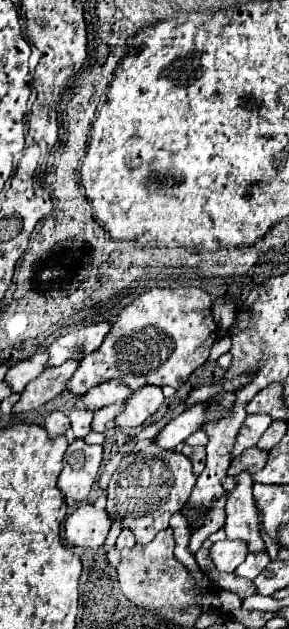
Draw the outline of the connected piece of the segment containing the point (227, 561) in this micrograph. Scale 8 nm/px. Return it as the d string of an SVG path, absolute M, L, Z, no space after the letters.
M221 540L215 542L209 552L215 568L225 574L231 574L245 560L247 546L243 546L243 542L239 540Z

